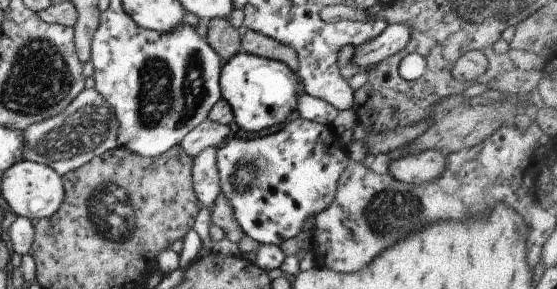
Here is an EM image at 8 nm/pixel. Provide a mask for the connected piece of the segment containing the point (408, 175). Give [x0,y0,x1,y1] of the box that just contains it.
[388,150,446,185]

